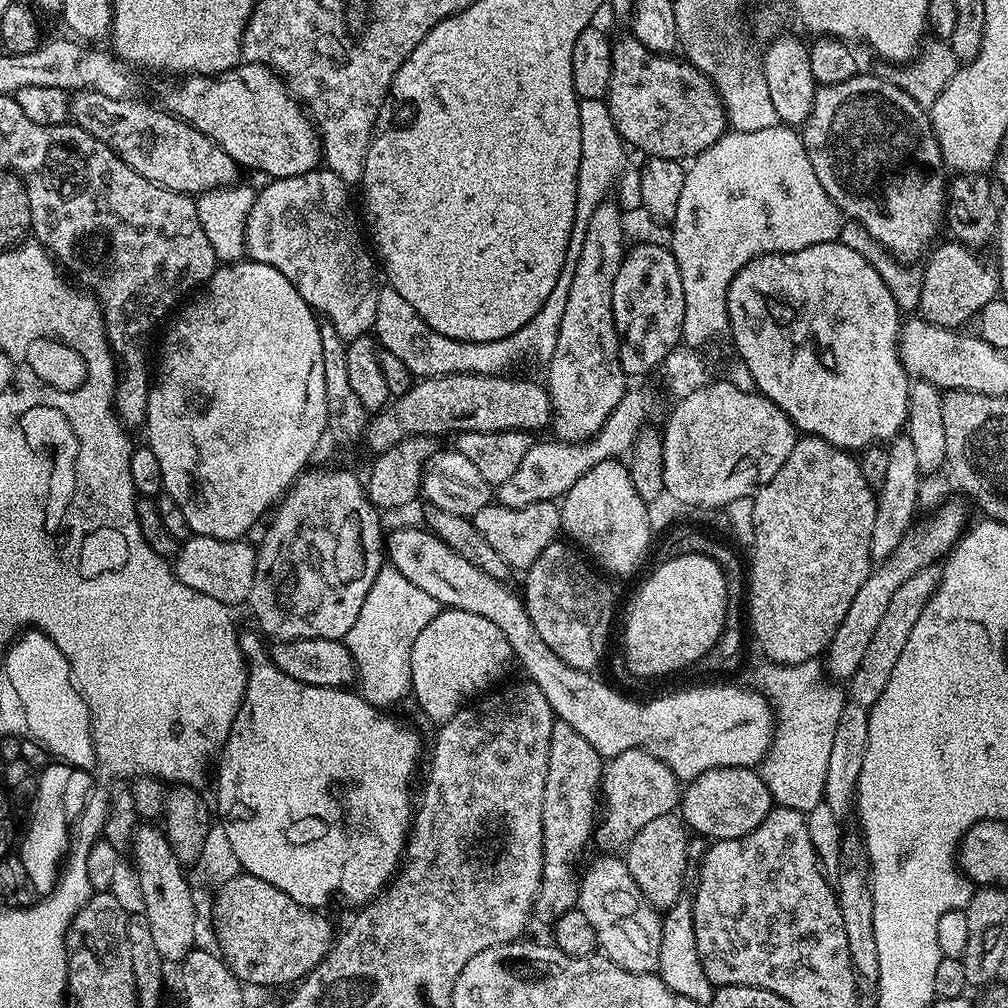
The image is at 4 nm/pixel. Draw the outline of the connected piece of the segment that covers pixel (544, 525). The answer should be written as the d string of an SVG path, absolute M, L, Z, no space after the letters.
M551 500L534 502L521 508L507 508L498 502L491 502L470 519L478 534L482 534L486 542L490 542L492 549L502 554L502 558L512 570L527 570L534 558L538 558L538 554L542 554L542 550L554 543L559 537L556 535L561 535L562 532L561 509Z

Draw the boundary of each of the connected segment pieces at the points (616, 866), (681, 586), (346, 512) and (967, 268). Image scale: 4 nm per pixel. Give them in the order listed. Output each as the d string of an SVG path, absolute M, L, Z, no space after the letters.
M600 854L585 872L583 869L578 880L578 910L586 914L590 926L594 926L599 951L607 959L613 960L622 970L655 973L658 966L658 946L662 942L662 916L649 900L645 900L627 863L618 857L616 854Z
M682 554L681 556L669 556L648 576L648 581L636 592L632 605L628 608L628 621L624 624L624 660L628 668L636 676L668 676L671 672L680 672L691 664L699 665L704 656L716 645L718 638L724 633L724 620L730 611L730 597L726 590L726 578L716 562L706 558L702 554Z
M340 468L312 471L301 472L284 493L266 536L256 549L250 605L261 630L276 642L306 638L343 640L359 618L362 602L366 602L366 594L382 567L381 513L368 496L361 477L359 480L354 473Z
M947 242L931 249L927 257L928 265L922 268L920 278L920 306L919 315L925 320L929 320L934 326L939 328L959 329L964 323L971 321L976 313L982 310L982 306L993 303L997 299L1000 291L1000 278L997 269L991 263L984 264L984 260L973 249L959 242Z

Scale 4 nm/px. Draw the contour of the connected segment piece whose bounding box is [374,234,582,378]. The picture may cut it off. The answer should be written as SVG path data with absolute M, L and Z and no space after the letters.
M570 234L570 242L566 246L566 258L562 262L562 274L558 274L558 282L554 290L550 290L550 298L542 302L542 310L522 326L514 334L506 338L498 338L494 342L462 342L458 338L446 338L446 334L438 334L426 321L394 290L391 286L381 287L380 297L378 298L378 310L376 311L376 326L374 329L375 339L383 351L395 354L406 370L412 372L413 377L427 378L430 376L449 376L450 374L478 374L479 376L498 376L509 371L515 360L520 360L525 356L528 360L540 360L546 362L554 354L554 346L558 342L558 330L562 326L562 314L566 311L566 298L570 298L570 282L574 282L574 266L578 266L576 252L582 252L582 248L576 248L576 236Z

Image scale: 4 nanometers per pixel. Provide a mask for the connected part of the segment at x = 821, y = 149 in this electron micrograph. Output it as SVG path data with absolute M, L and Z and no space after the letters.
M857 74L846 82L817 87L812 113L808 121L802 125L802 139L804 149L810 158L810 166L814 166L814 174L818 174L818 182L822 182L822 190L826 190L834 206L838 206L841 217L847 218L851 223L860 224L866 230L866 234L870 234L872 240L901 262L916 262L912 260L918 259L920 255L923 257L933 247L932 239L935 238L936 231L942 228L946 207L946 176L943 176L945 173L942 171L944 159L940 153L938 138L932 129L931 115L918 102L914 102L914 98L906 94L906 90L892 83L891 79L884 77L883 80L880 76L864 76L864 74Z

